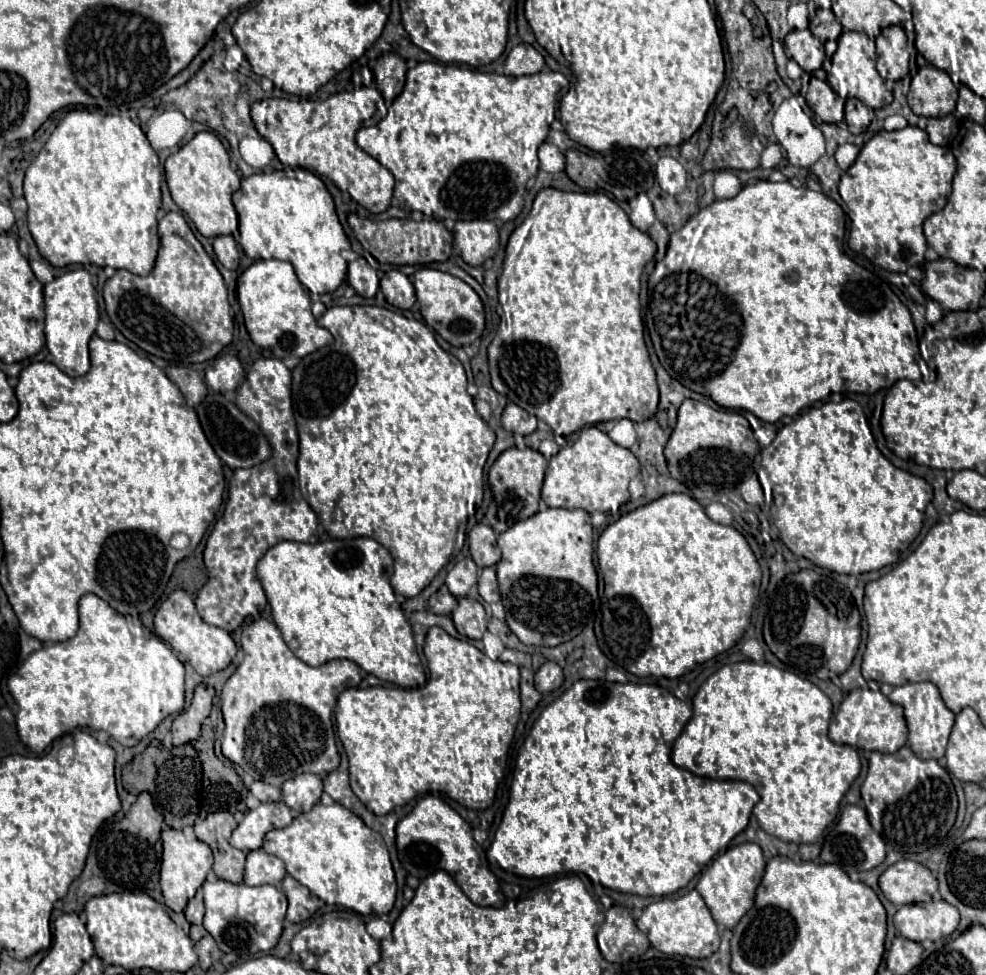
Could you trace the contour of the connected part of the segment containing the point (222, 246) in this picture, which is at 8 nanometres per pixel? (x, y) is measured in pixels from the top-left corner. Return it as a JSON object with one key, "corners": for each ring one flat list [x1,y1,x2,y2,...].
{"corners":[[222,235,222,237,216,237,214,243,214,253,218,257,218,261,226,267,226,269,236,269,238,267,238,261,240,261,240,253,238,253,238,245,232,235]]}

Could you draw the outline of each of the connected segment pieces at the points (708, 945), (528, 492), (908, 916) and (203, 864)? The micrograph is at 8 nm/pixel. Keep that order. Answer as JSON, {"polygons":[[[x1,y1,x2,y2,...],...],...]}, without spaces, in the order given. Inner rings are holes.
{"polygons":[[[690,891,676,899,666,897,656,903,650,903,644,909,642,917,638,919,638,927,650,939,652,947,666,955,686,955,686,957,704,959,710,957,714,951,718,951,718,943,720,943,716,921,712,919,698,891]],[[510,447,494,461,494,465,488,471,488,483,492,489,492,503,486,511,486,521,496,533,506,531,516,521,528,519,538,511,540,489,542,489,546,467,548,467,546,457,540,451,534,451,530,447,526,447,526,449]],[[940,901,902,905,894,915,894,927,912,941,922,943,924,939,938,941,950,937,960,921,960,913,954,905]],[[164,827,162,843,164,843,164,853,162,853,162,867,160,867,160,887,162,887,164,903,174,913,182,913,188,899,194,897,196,889,204,883,208,871,212,869,212,849,198,839,188,841,182,831,170,827]]]}

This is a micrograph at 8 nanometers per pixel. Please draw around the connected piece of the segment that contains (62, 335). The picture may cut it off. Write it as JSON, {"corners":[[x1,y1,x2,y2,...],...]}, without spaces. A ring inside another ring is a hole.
{"corners":[[72,269,56,277,48,285,44,285,44,303,46,303,46,327,44,327,46,347,52,355,54,365,70,377,80,377,88,373,90,369,88,341,96,333,96,325,100,319,92,275,86,269]]}

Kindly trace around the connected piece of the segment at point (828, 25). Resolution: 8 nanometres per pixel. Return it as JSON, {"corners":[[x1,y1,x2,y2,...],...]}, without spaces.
{"corners":[[818,9,814,19,810,21,810,31,818,39,822,39,822,43,828,41,828,39,836,41,838,35,842,33,842,25,836,21,836,17,834,17,834,13,830,9]]}

